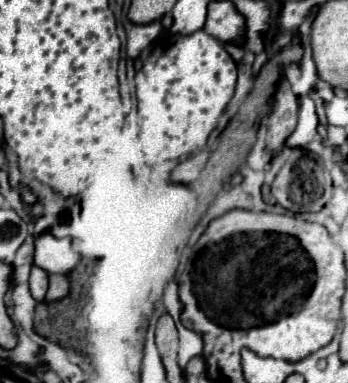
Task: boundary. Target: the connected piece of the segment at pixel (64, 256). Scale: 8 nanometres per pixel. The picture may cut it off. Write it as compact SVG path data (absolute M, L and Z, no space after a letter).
M42 217L34 221L34 265L48 273L68 273L80 259L72 247L72 239L56 239L46 229L52 225L52 217Z

